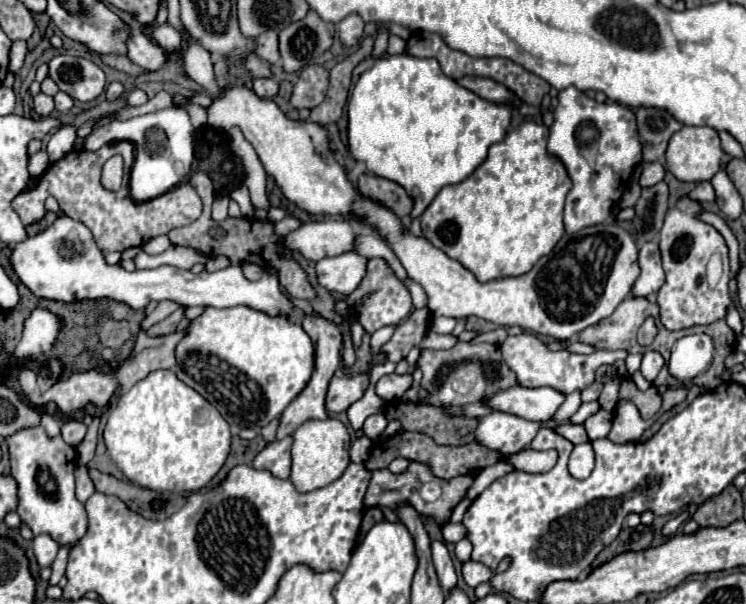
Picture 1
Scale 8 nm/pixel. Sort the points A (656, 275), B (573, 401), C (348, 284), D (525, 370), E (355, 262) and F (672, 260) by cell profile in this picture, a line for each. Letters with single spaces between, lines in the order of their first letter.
A
B
C E
D
F

